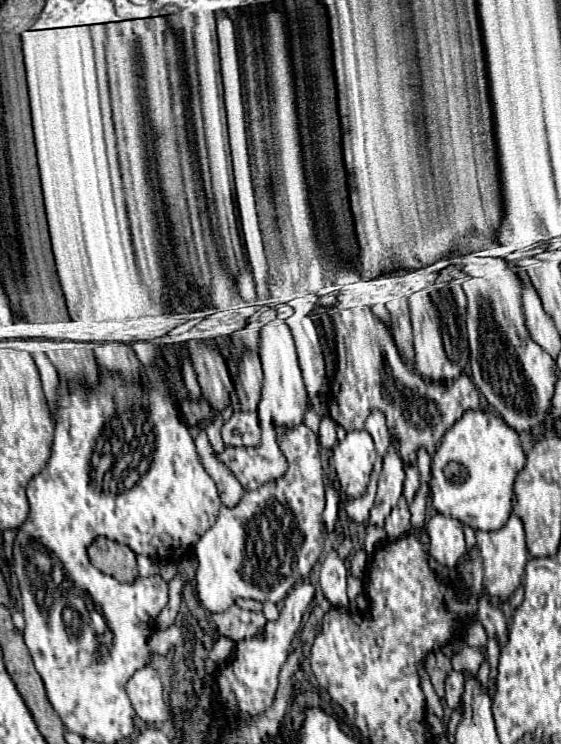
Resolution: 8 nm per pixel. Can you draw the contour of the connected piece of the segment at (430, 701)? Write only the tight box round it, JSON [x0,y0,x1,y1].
[420,669,444,723]

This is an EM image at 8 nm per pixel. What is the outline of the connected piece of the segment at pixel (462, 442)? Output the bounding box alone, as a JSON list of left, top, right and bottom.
[430,409,526,531]

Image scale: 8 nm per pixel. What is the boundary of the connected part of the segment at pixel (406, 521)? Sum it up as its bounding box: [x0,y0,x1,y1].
[384,497,410,542]

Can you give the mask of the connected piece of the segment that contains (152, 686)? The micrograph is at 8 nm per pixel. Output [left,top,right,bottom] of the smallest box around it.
[126,665,168,727]

